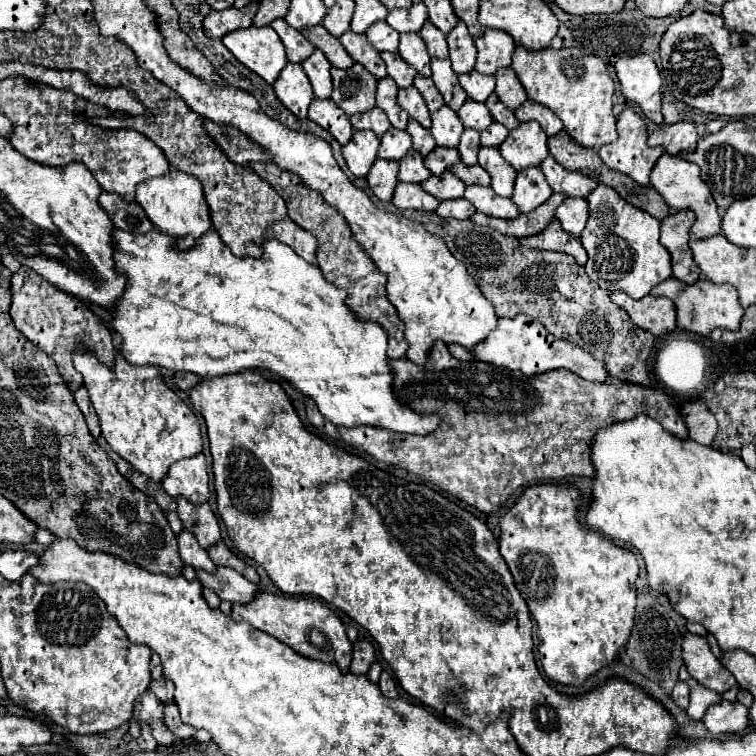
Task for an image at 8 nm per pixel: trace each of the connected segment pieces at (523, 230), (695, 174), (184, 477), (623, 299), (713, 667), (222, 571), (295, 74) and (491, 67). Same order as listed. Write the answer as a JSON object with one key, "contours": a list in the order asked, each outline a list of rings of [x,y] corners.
{"contours":[[[[552,194],[542,206],[538,206],[534,212],[528,214],[520,214],[514,220],[498,220],[486,214],[474,214],[470,220],[480,224],[480,226],[490,226],[496,228],[502,234],[514,236],[514,238],[524,238],[524,236],[534,236],[538,232],[542,232],[554,218],[556,208],[560,206],[560,202],[566,200],[566,194]]],[[[662,154],[650,174],[650,182],[652,186],[662,194],[662,198],[668,202],[668,206],[676,212],[680,210],[692,210],[696,214],[696,222],[692,226],[692,234],[694,238],[710,238],[722,232],[722,218],[718,214],[718,206],[708,190],[708,186],[704,184],[704,180],[700,178],[700,170],[698,166],[694,166],[692,162],[680,158],[680,156],[670,156],[670,154]]],[[[198,454],[198,458],[186,458],[182,462],[176,462],[170,468],[170,478],[162,482],[162,488],[172,498],[182,496],[192,504],[208,502],[210,480],[208,480],[208,464],[204,454]]],[[[620,290],[612,292],[610,298],[614,304],[628,312],[628,316],[638,328],[652,332],[654,336],[668,334],[676,328],[676,306],[670,298],[644,296],[640,300],[634,300]]],[[[684,634],[684,638],[682,638],[682,660],[684,660],[688,674],[696,682],[716,690],[718,694],[736,686],[736,678],[726,668],[722,668],[720,660],[712,654],[706,638],[702,638],[702,636]]],[[[218,566],[218,574],[202,574],[198,570],[198,578],[202,586],[212,588],[222,600],[228,600],[228,602],[248,604],[258,592],[256,584],[252,584],[240,572],[226,566]]],[[[288,62],[274,82],[274,92],[278,100],[298,118],[306,118],[308,106],[314,100],[312,86],[300,64]]],[[[486,30],[478,40],[478,60],[476,70],[482,74],[494,74],[502,66],[510,66],[510,58],[514,52],[514,40],[510,34],[502,34],[502,30]]]]}

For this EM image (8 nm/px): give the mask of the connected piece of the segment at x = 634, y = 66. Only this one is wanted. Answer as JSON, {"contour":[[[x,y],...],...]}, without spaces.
{"contour":[[[640,54],[632,58],[620,58],[614,68],[622,86],[622,94],[636,102],[648,120],[662,124],[662,78],[654,60],[648,54]]]}

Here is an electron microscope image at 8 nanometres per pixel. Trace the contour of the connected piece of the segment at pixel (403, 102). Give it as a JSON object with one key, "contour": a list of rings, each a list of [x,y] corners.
{"contour":[[[410,86],[410,88],[404,88],[404,90],[398,90],[398,104],[414,118],[418,120],[424,128],[430,128],[430,112],[426,108],[426,102],[422,98],[422,94]]]}

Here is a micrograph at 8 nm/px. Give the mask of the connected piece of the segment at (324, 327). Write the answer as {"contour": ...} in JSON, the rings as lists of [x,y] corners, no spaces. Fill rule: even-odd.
{"contour":[[[114,228],[114,270],[118,274],[126,276],[126,288],[122,292],[122,296],[118,298],[118,304],[114,306],[114,318],[112,318],[112,330],[116,330],[116,334],[120,336],[120,346],[118,352],[122,354],[122,358],[134,366],[156,366],[156,368],[168,368],[168,370],[184,370],[184,372],[192,372],[196,376],[222,376],[222,374],[234,374],[238,370],[254,370],[266,369],[271,372],[280,374],[286,382],[290,382],[298,392],[302,392],[304,396],[312,398],[320,410],[320,414],[330,420],[336,426],[346,426],[346,428],[354,428],[354,426],[374,426],[374,428],[384,428],[384,430],[392,430],[392,432],[400,432],[400,434],[422,434],[422,432],[432,432],[440,426],[442,416],[438,414],[420,414],[414,412],[412,408],[406,408],[404,404],[400,404],[394,398],[392,392],[392,368],[388,364],[388,356],[386,356],[386,346],[388,346],[388,334],[384,332],[384,328],[376,322],[364,322],[358,320],[358,316],[344,304],[346,292],[336,288],[334,284],[326,282],[320,268],[306,262],[304,258],[300,258],[290,246],[278,242],[278,240],[266,240],[262,244],[262,256],[260,258],[252,258],[252,256],[234,256],[230,252],[230,248],[220,240],[216,230],[208,230],[206,234],[202,234],[202,238],[198,238],[194,242],[192,248],[188,250],[178,250],[176,248],[176,238],[160,232],[160,230],[150,230],[146,234],[130,234],[126,230],[118,230]]]}

